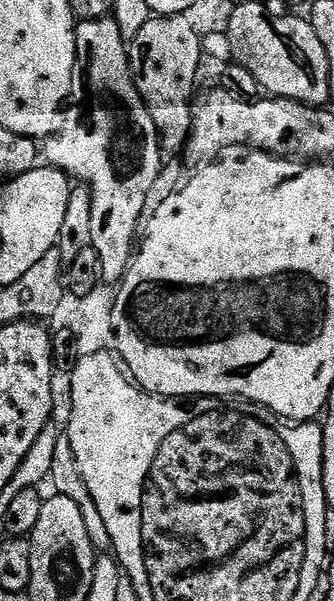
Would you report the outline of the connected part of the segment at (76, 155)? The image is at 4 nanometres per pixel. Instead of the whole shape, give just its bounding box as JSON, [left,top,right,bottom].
[45,17,161,284]

